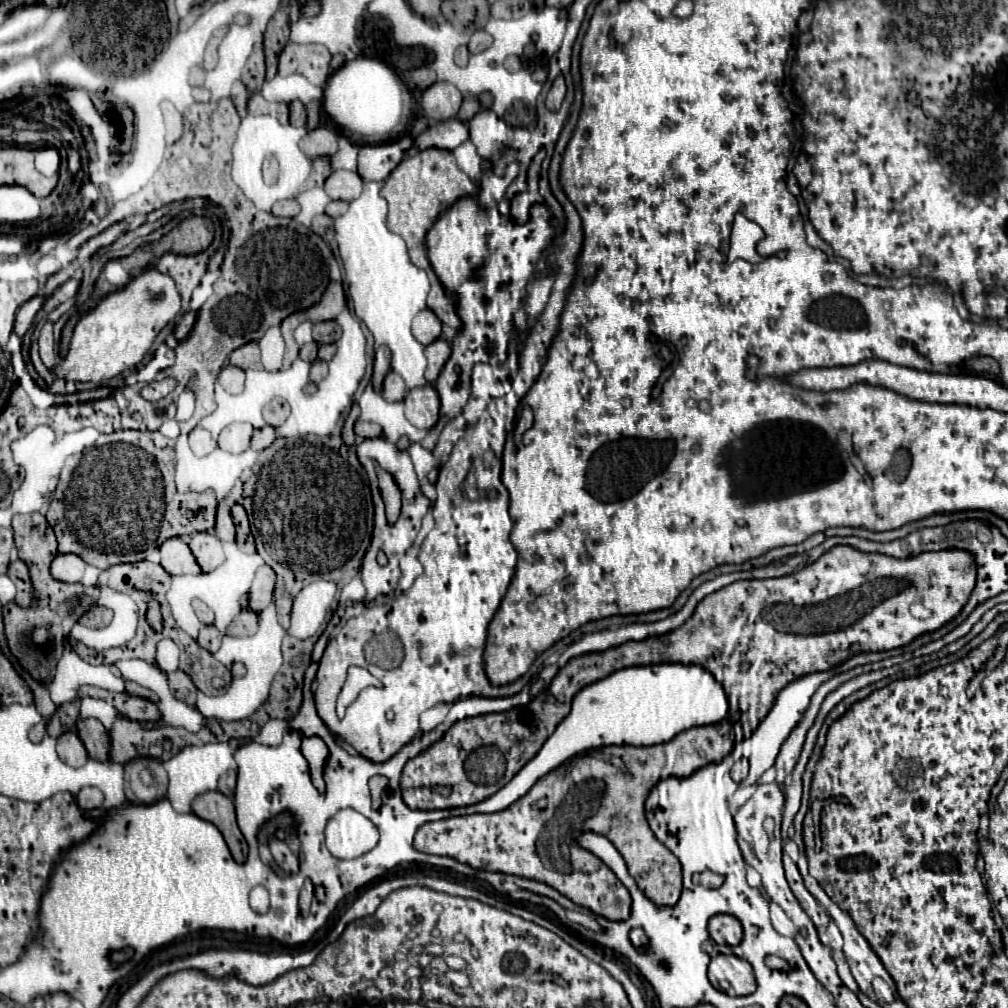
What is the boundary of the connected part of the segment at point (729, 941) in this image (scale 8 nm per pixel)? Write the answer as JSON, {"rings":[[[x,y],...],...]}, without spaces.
{"rings":[[[715,915],[708,922],[708,932],[716,944],[736,946],[742,941],[742,925],[732,915]]]}

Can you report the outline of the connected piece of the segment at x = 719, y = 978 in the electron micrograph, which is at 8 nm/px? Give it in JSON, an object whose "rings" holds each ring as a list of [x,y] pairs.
{"rings":[[[718,955],[708,965],[710,983],[726,995],[750,995],[756,991],[756,979],[748,961],[736,955]]]}

